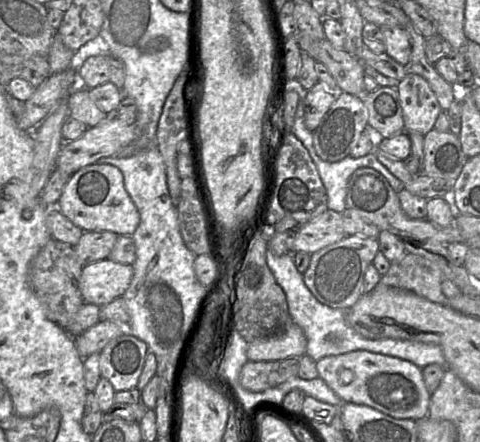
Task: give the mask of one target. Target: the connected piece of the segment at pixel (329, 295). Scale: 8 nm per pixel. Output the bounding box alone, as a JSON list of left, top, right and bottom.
[303,236,379,310]

